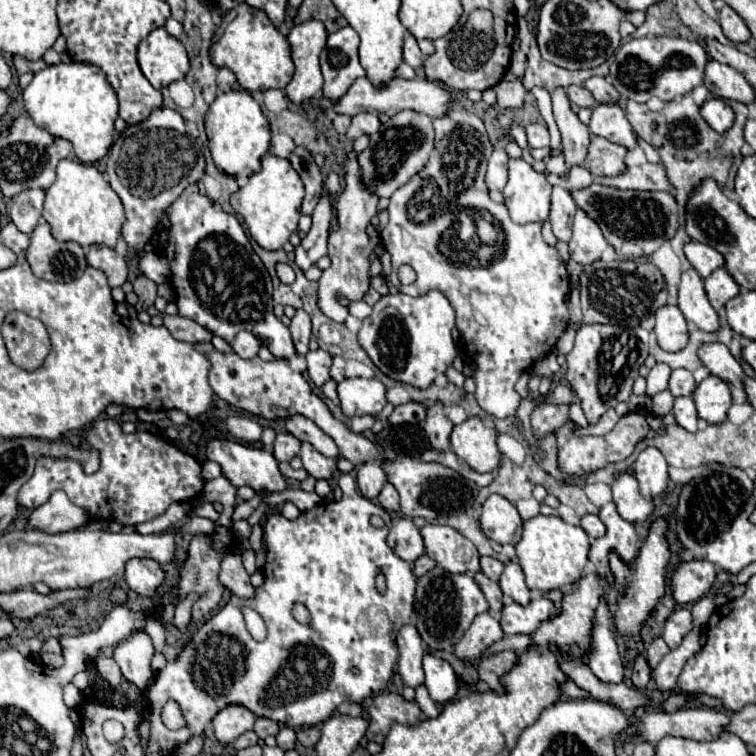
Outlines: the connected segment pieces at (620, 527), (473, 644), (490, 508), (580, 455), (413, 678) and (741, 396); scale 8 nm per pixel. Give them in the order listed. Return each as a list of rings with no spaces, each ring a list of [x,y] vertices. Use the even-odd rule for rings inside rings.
[[[614,503],[604,505],[598,517],[606,525],[606,535],[596,539],[590,547],[590,561],[596,565],[600,577],[604,577],[608,583],[614,583],[614,575],[608,565],[608,555],[616,553],[624,563],[630,563],[640,549],[640,541],[634,531],[634,525],[618,515]]]
[[[480,613],[474,617],[470,629],[464,633],[464,637],[460,639],[460,643],[456,645],[456,655],[462,661],[476,661],[480,657],[480,653],[490,647],[492,643],[496,643],[498,639],[502,639],[502,627],[500,621],[496,621],[490,613]]]
[[[490,495],[486,499],[482,505],[480,525],[484,535],[500,545],[516,545],[522,536],[523,521],[514,503],[502,495]]]
[[[630,411],[624,417],[620,417],[620,421],[616,423],[616,427],[602,435],[602,437],[594,437],[594,435],[574,435],[574,429],[578,425],[576,423],[566,423],[558,429],[556,433],[556,443],[558,443],[558,467],[560,471],[564,471],[566,475],[572,477],[580,477],[584,479],[586,475],[604,469],[606,465],[614,463],[614,461],[624,461],[632,455],[636,443],[640,439],[646,437],[646,433],[650,431],[648,423],[646,423],[646,413],[644,411]]]
[[[404,625],[398,633],[398,647],[400,647],[400,659],[398,659],[398,673],[402,677],[402,683],[416,689],[416,685],[424,683],[424,671],[422,671],[422,641],[418,631],[412,625]]]
[[[708,343],[708,345],[702,345],[702,349],[698,353],[700,353],[702,363],[710,369],[710,373],[728,383],[728,387],[732,391],[732,399],[736,403],[750,403],[748,395],[744,393],[744,377],[746,375],[726,345]]]

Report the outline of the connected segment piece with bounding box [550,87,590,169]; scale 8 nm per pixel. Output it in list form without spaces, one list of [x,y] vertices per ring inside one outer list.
[[[556,87],[550,95],[552,95],[554,119],[556,119],[558,129],[562,133],[566,169],[572,169],[574,165],[584,163],[588,145],[590,145],[590,133],[588,133],[588,127],[572,111],[570,101],[566,97],[566,91],[562,87]]]

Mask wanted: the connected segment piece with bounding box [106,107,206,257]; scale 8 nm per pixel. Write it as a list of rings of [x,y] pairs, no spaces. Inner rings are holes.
[[[168,107],[156,109],[148,119],[136,125],[128,125],[118,135],[108,153],[106,175],[110,187],[118,193],[126,209],[122,237],[128,243],[128,257],[136,257],[144,251],[144,245],[150,243],[154,231],[158,229],[160,217],[166,213],[166,209],[170,209],[170,205],[188,185],[202,179],[204,167],[206,161],[198,143],[186,133],[184,119]]]

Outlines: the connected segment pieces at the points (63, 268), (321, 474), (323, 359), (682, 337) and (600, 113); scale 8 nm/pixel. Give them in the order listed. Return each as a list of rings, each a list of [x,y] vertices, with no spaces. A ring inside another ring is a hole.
[[[38,225],[32,231],[32,241],[26,251],[28,263],[36,277],[44,281],[74,281],[78,279],[86,269],[86,257],[78,243],[58,243],[52,233],[50,225]]]
[[[302,443],[302,449],[300,449],[298,457],[302,459],[308,475],[312,475],[314,479],[330,481],[336,473],[336,461],[330,459],[330,457],[324,457],[316,449],[312,449],[312,445],[308,445],[308,443]]]
[[[324,349],[310,351],[306,355],[308,359],[308,375],[314,381],[316,387],[322,387],[330,379],[330,365],[332,365],[332,355]]]
[[[664,305],[656,311],[654,327],[658,345],[664,351],[680,351],[688,343],[688,325],[676,305]]]
[[[616,103],[594,107],[588,127],[590,127],[592,135],[604,137],[604,139],[608,139],[612,143],[618,143],[618,145],[624,145],[628,149],[636,147],[634,129],[628,123],[622,107],[616,105]]]

